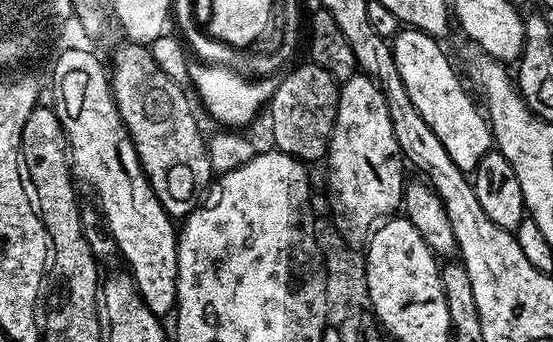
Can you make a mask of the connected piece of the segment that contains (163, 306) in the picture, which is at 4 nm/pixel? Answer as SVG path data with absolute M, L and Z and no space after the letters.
M65 49L57 57L53 73L57 76L57 102L55 108L61 126L65 129L65 139L71 150L71 172L78 182L86 181L97 196L95 205L109 229L112 244L117 244L121 257L126 261L127 272L137 286L143 303L157 317L168 318L177 304L177 234L174 218L159 203L159 199L149 186L141 161L129 138L127 127L117 110L117 100L113 98L111 77L101 66L101 61L85 49Z

